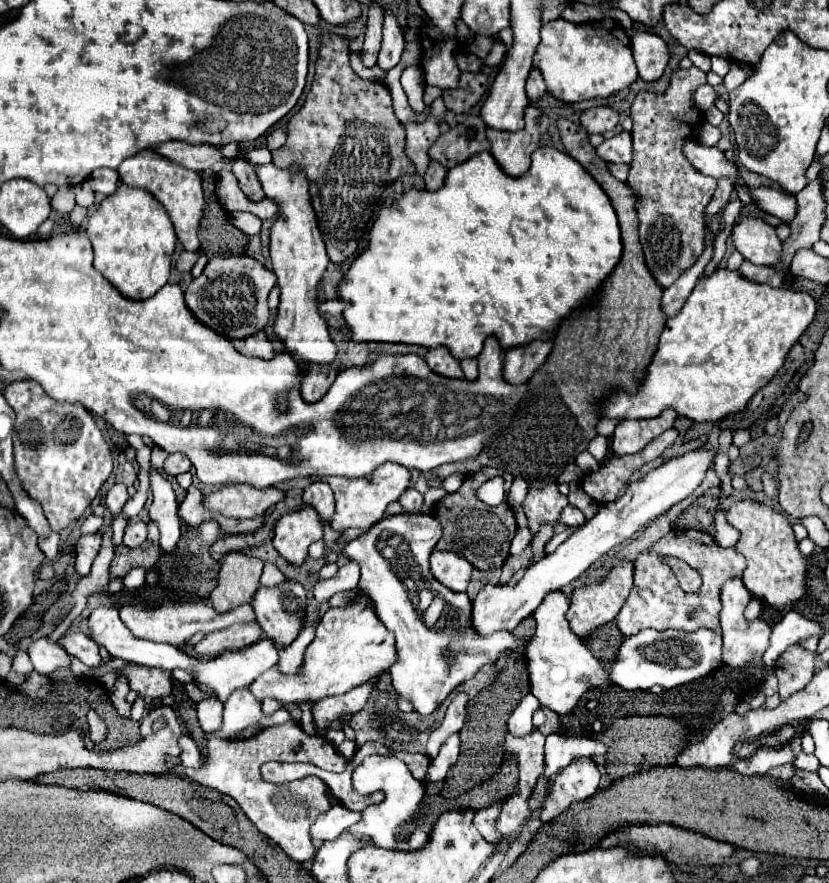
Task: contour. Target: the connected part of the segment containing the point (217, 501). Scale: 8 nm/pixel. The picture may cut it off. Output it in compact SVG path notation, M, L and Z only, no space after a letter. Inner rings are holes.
M240 484L240 486L224 486L208 494L204 506L212 512L230 514L234 518L254 518L258 514L264 514L278 502L282 502L284 496L286 494L274 486L258 490L254 486Z

